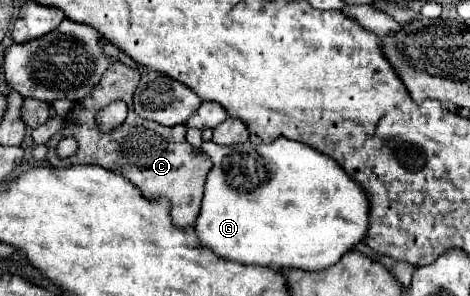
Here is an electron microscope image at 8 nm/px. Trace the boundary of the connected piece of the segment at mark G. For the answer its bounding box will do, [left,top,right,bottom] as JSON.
[195,137,369,271]

